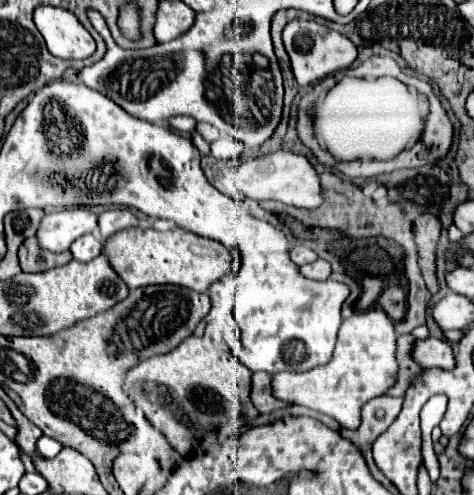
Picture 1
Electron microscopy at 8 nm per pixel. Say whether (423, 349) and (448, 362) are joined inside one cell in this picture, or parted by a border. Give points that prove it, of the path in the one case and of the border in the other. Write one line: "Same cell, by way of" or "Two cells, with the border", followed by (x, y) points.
Same cell, by way of (435, 356)

